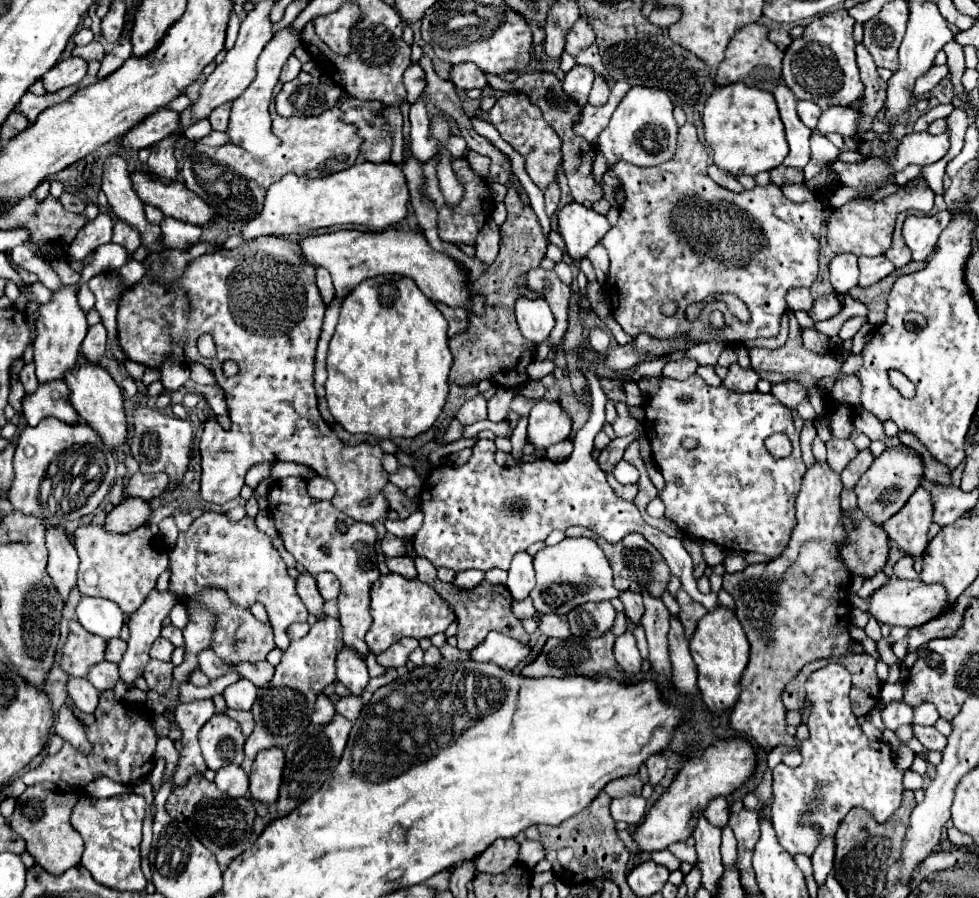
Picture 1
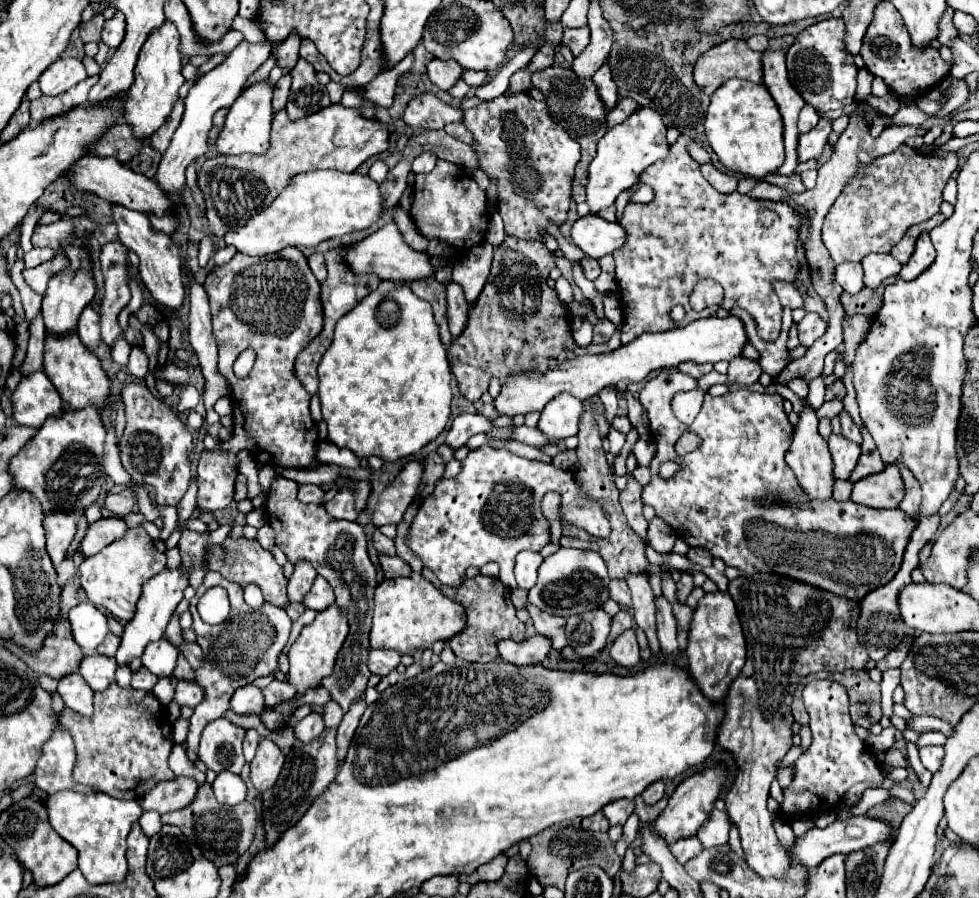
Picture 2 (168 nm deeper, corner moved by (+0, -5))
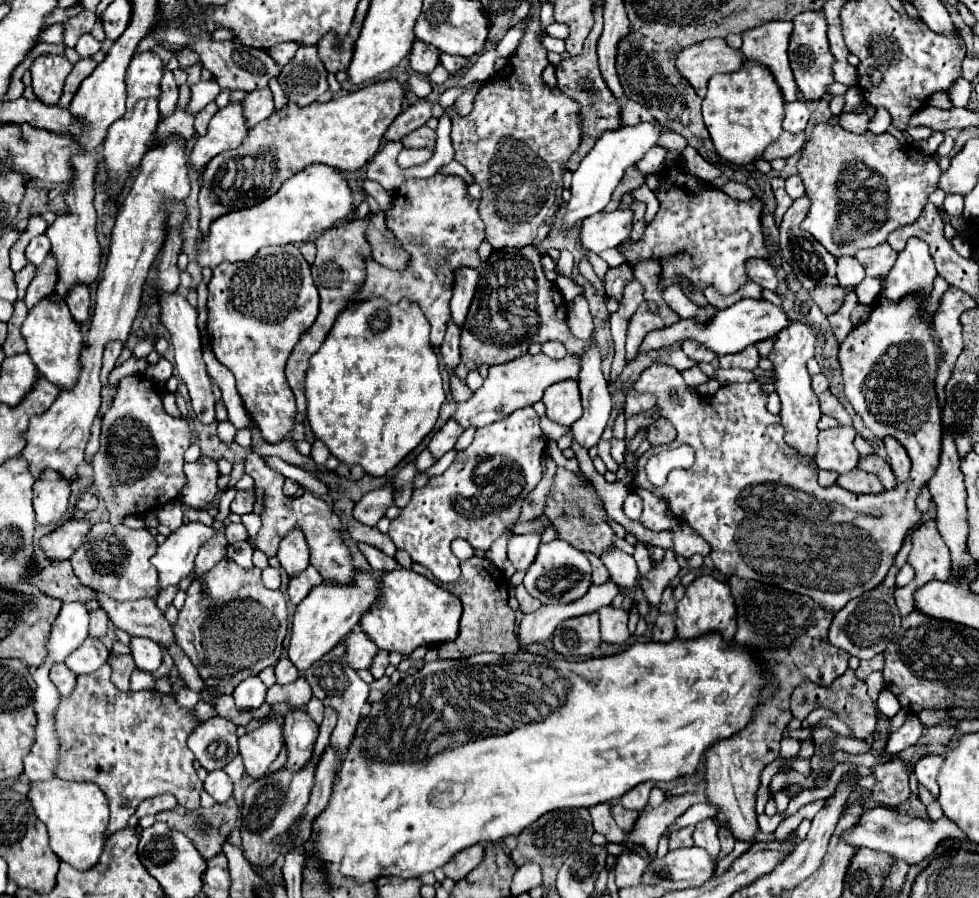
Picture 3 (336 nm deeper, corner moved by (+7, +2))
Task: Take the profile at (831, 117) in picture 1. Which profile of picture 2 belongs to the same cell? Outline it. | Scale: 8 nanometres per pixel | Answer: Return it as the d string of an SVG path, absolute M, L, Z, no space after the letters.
M822 117L818 121L816 129L800 135L800 139L798 139L798 159L808 161L808 159L820 157L830 133L832 133L832 119Z

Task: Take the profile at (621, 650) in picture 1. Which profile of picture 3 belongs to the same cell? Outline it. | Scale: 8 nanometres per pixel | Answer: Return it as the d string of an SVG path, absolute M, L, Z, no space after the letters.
M603 606L599 610L601 618L601 638L611 644L625 644L629 640L627 632L627 612L613 606Z

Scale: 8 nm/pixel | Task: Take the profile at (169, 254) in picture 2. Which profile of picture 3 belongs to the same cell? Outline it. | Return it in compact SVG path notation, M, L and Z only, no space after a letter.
M163 294L159 298L161 304L161 322L171 334L171 344L175 348L175 370L185 382L191 402L193 402L193 412L203 424L215 422L215 396L211 392L211 380L207 376L203 358L201 358L201 336L197 330L197 310L187 302L185 296L181 294Z

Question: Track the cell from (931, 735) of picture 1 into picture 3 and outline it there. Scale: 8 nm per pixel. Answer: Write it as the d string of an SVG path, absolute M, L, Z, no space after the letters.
M925 756L915 764L915 778L921 786L925 786L935 798L939 794L939 786L937 786L937 774L939 768L943 764L941 756Z

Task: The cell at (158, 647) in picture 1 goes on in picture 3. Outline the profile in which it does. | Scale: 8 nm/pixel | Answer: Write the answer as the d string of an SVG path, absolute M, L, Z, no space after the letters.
M131 638L129 642L135 666L143 672L155 672L161 666L161 648L149 638Z

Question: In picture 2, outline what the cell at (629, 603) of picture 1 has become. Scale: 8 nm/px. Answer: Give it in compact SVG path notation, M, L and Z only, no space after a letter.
M610 581L610 599L614 599L618 605L622 605L624 609L630 609L632 605L632 597L628 593L628 585L626 581Z

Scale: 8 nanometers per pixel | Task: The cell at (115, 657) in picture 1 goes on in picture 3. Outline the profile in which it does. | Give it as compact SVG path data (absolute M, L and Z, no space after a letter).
M97 608L89 612L89 636L93 638L103 638L107 634L107 624L109 624L109 616L105 614L105 610Z

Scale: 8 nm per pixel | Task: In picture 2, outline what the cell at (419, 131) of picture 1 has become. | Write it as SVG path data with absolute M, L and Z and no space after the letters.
M428 151L422 152L412 163L412 173L428 173L428 171L432 171L437 160L438 158L434 154Z

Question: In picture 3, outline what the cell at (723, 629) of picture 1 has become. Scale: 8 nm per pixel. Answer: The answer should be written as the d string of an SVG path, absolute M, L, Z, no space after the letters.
M711 574L695 578L685 588L685 596L679 600L675 616L677 616L675 618L677 636L683 640L697 638L697 636L707 634L707 632L719 632L725 636L727 642L731 642L735 636L735 630L737 630L737 622L735 622L737 610L735 610L735 602L733 602L733 596L729 592L729 586L725 582L713 578Z

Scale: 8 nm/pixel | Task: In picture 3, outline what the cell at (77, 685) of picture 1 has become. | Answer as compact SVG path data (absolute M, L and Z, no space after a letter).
M55 664L51 668L51 674L49 676L51 676L51 682L57 686L57 690L59 690L61 696L69 696L73 692L75 682L77 682L77 676L65 664Z

